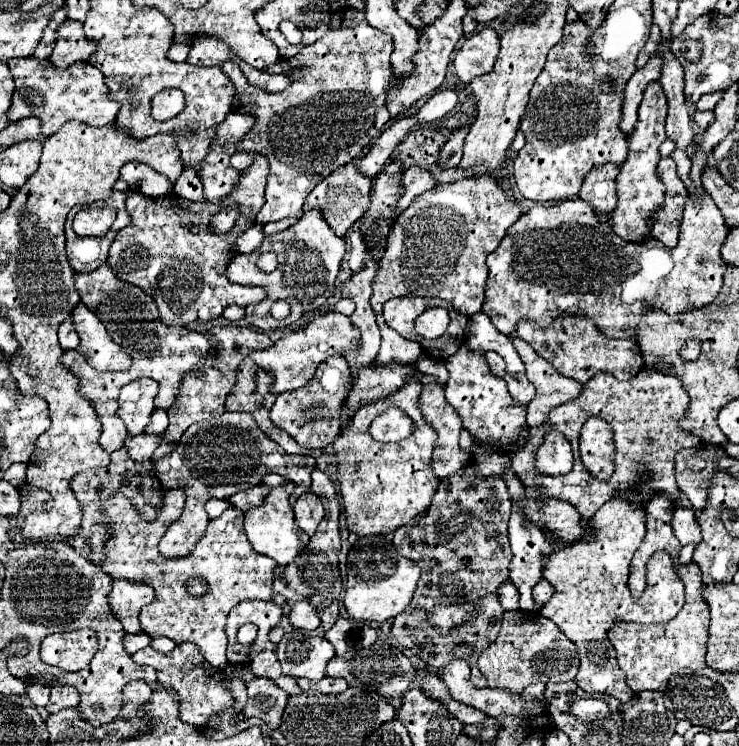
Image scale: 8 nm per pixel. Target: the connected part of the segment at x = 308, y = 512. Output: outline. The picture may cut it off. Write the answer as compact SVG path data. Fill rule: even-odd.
M307 492L307 494L299 496L299 500L295 502L293 510L295 510L295 522L297 522L297 526L305 534L313 536L315 530L317 530L317 526L319 526L319 522L321 522L321 518L323 518L321 498L315 496L313 492Z

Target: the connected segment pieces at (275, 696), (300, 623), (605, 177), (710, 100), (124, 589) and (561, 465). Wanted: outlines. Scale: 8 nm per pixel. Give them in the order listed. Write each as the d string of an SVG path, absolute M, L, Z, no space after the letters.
M253 678L247 684L247 692L249 692L249 700L247 706L243 706L241 716L261 718L271 730L277 730L289 694L269 678Z
M299 602L295 604L295 608L291 610L289 622L295 628L303 628L303 630L315 630L319 626L319 614L317 610L309 604L309 602Z
M597 166L587 176L579 190L579 198L587 200L597 214L605 216L609 214L617 204L617 190L615 190L615 178L619 174L619 166Z
M711 92L711 94L703 94L697 102L697 110L713 110L715 104L721 100L723 92Z
M115 580L113 590L109 594L109 606L113 614L121 620L125 632L139 634L139 610L153 602L155 590L149 584L129 582L129 580Z
M553 430L545 436L541 448L537 450L537 462L535 468L543 474L567 474L573 466L573 452L571 452L571 444L569 440Z

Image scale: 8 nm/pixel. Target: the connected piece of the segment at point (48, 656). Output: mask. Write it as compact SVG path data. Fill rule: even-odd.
M89 628L51 634L41 644L41 660L67 672L77 672L85 668L95 652L97 652L97 634L95 630Z

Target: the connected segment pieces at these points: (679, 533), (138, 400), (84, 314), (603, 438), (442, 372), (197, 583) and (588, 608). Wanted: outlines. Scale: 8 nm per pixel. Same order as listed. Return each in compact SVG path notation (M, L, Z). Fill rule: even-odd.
M677 508L673 514L673 532L677 536L677 540L687 546L687 544L695 544L699 546L701 542L701 530L695 518L695 512L691 508Z
M139 378L135 382L129 382L127 386L121 388L121 396L119 396L119 418L127 424L127 436L133 438L133 436L139 436L139 434L145 434L145 428L151 424L151 414L155 410L153 406L153 398L157 394L157 382L151 380L151 378Z
M85 304L75 306L73 322L81 338L77 352L83 354L95 370L117 372L127 370L131 366L129 354L125 354L125 350L121 350L121 346L117 346L117 342L111 340L105 326Z
M597 416L587 420L579 436L579 454L585 470L589 470L593 478L609 480L615 472L613 428Z
M423 356L423 358L417 360L417 370L423 372L423 374L435 376L441 384L445 384L447 378L449 378L449 372L447 372L445 364L441 360L435 360L435 358L429 358L429 356Z
M191 578L191 582L187 584L187 592L193 596L203 596L203 594L207 594L207 590L209 590L209 586L203 578Z
M621 498L609 500L597 514L591 518L595 526L595 538L587 542L579 540L567 548L555 550L545 566L545 578L553 584L555 594L543 606L541 614L555 622L563 634L579 646L581 666L575 678L575 684L589 692L609 694L621 702L629 702L633 690L625 682L625 672L617 666L613 644L607 638L613 622L667 622L677 616L683 608L685 592L683 582L673 570L673 562L665 551L651 556L647 564L647 590L641 598L633 598L627 586L629 564L645 536L645 508L633 506Z

